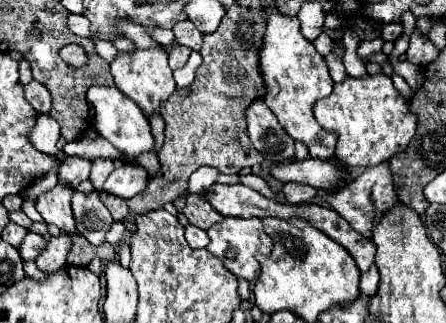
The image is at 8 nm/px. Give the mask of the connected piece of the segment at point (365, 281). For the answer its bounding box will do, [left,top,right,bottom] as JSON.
[361,265,379,297]

